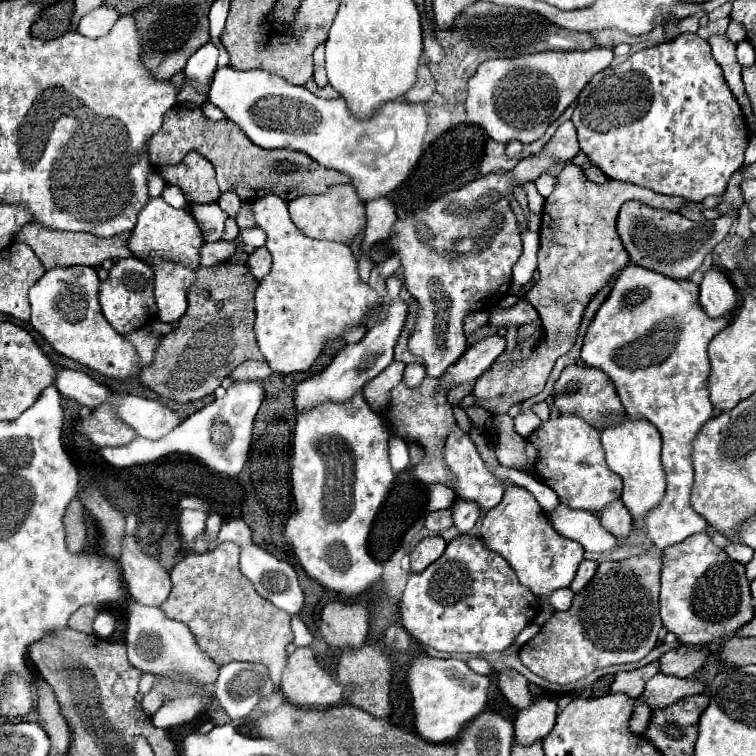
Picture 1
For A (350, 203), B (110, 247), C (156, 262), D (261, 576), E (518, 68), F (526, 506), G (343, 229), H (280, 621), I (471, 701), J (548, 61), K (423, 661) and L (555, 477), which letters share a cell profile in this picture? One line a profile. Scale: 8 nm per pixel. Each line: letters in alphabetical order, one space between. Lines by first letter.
A G
B
C
D
E J
F
H
I K
L

